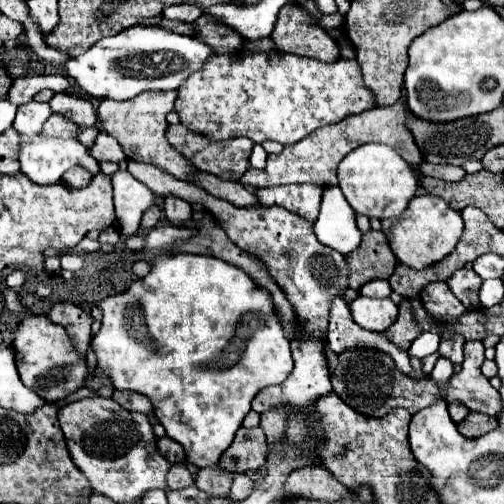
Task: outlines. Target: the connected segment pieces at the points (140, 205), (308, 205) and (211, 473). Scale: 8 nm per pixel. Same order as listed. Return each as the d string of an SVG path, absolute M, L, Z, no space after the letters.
M117 171L111 175L111 181L118 230L134 235L140 228L141 215L155 203L155 195L129 171Z
M295 183L295 185L277 185L257 189L257 199L261 205L279 205L295 215L315 221L319 215L323 187L315 183Z
M219 465L199 469L195 477L195 485L209 495L225 495L231 489L231 481L233 481L233 475L223 471L223 467Z

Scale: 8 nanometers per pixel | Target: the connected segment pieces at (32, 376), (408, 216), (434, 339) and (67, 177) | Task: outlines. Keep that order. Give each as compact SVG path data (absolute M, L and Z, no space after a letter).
M25 315L15 331L15 363L21 381L41 399L55 403L83 387L87 377L87 363L75 353L63 327L47 321L43 315Z
M417 195L411 199L409 207L397 215L383 219L383 233L389 239L389 247L393 249L399 263L411 269L425 269L441 259L445 259L457 245L463 233L463 219L457 211L453 211L441 197L435 195Z
M421 333L421 335L413 341L413 345L409 347L407 353L423 359L423 357L435 353L437 347L439 347L439 343L441 343L441 337L439 337L437 333Z
M71 167L65 175L63 175L63 179L61 179L61 183L63 185L67 185L67 187L75 187L75 189L83 189L83 187L87 187L89 183L91 183L91 179L93 179L93 175L85 169L85 167Z

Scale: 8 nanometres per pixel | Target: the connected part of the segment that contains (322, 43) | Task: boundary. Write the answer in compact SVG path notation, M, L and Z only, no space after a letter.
M289 3L281 9L270 37L276 49L283 53L327 63L339 59L337 41L331 39L325 29L313 25L309 13L303 13L297 3Z

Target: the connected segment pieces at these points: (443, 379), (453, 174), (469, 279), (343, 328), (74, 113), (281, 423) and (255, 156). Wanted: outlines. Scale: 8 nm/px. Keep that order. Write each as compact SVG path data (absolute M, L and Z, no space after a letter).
M438 359L435 363L435 369L431 371L431 379L439 385L439 387L443 387L443 385L447 385L447 382L451 378L454 373L454 365L448 359Z
M423 161L419 165L419 171L423 175L429 175L429 177L439 177L439 179L445 179L445 181L461 181L465 171L461 167L453 167L453 165L433 165L433 163L427 163Z
M459 269L451 275L451 279L447 281L449 289L453 291L453 295L457 295L457 299L469 309L481 309L477 293L481 287L481 277L473 271L473 269Z
M335 297L331 301L331 315L329 315L329 327L327 327L327 343L335 353L343 353L347 349L367 347L377 349L389 355L395 361L395 367L403 371L411 379L423 379L427 377L421 369L413 369L409 363L409 355L405 351L399 351L393 343L387 343L387 337L383 333L367 331L359 327L349 313L349 307L343 297Z
M55 93L53 99L49 101L49 105L51 105L53 113L59 113L59 115L71 119L79 127L89 127L89 125L97 123L97 113L89 99L75 97L69 93Z
M275 407L269 413L261 413L259 427L265 431L269 443L277 443L283 437L285 423L287 423L287 409L285 407Z
M255 145L253 147L253 153L251 153L251 167L257 167L257 169L263 169L265 167L265 159L267 159L267 153L261 145Z

